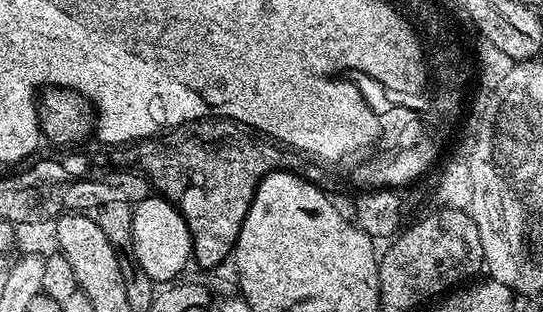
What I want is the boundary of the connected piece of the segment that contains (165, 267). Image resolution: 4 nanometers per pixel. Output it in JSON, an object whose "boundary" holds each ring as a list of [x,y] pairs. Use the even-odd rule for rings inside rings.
{"boundary":[[[150,196],[136,203],[133,209],[133,244],[131,254],[137,257],[141,270],[161,284],[169,284],[185,265],[190,265],[193,241],[187,224],[168,198]],[[173,278],[173,279],[172,279]]]}

